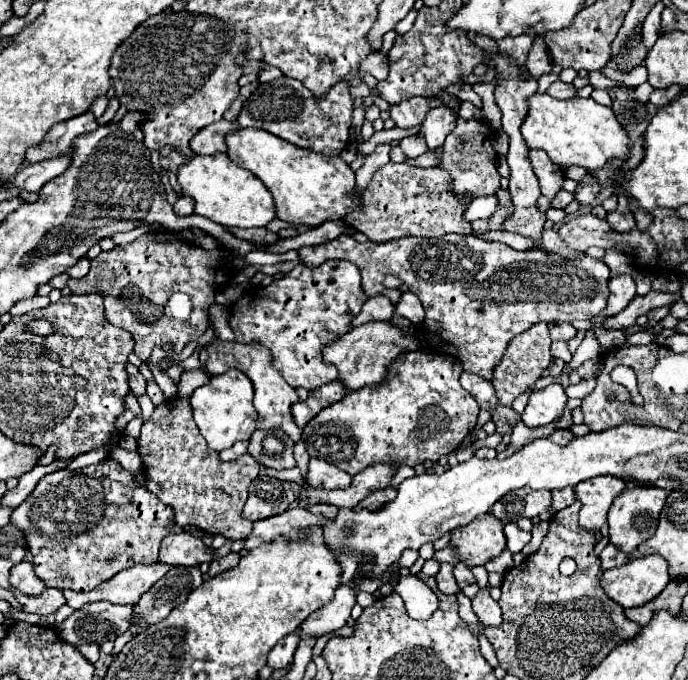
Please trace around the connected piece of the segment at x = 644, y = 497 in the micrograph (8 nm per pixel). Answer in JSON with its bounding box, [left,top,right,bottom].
[609,488,667,554]

